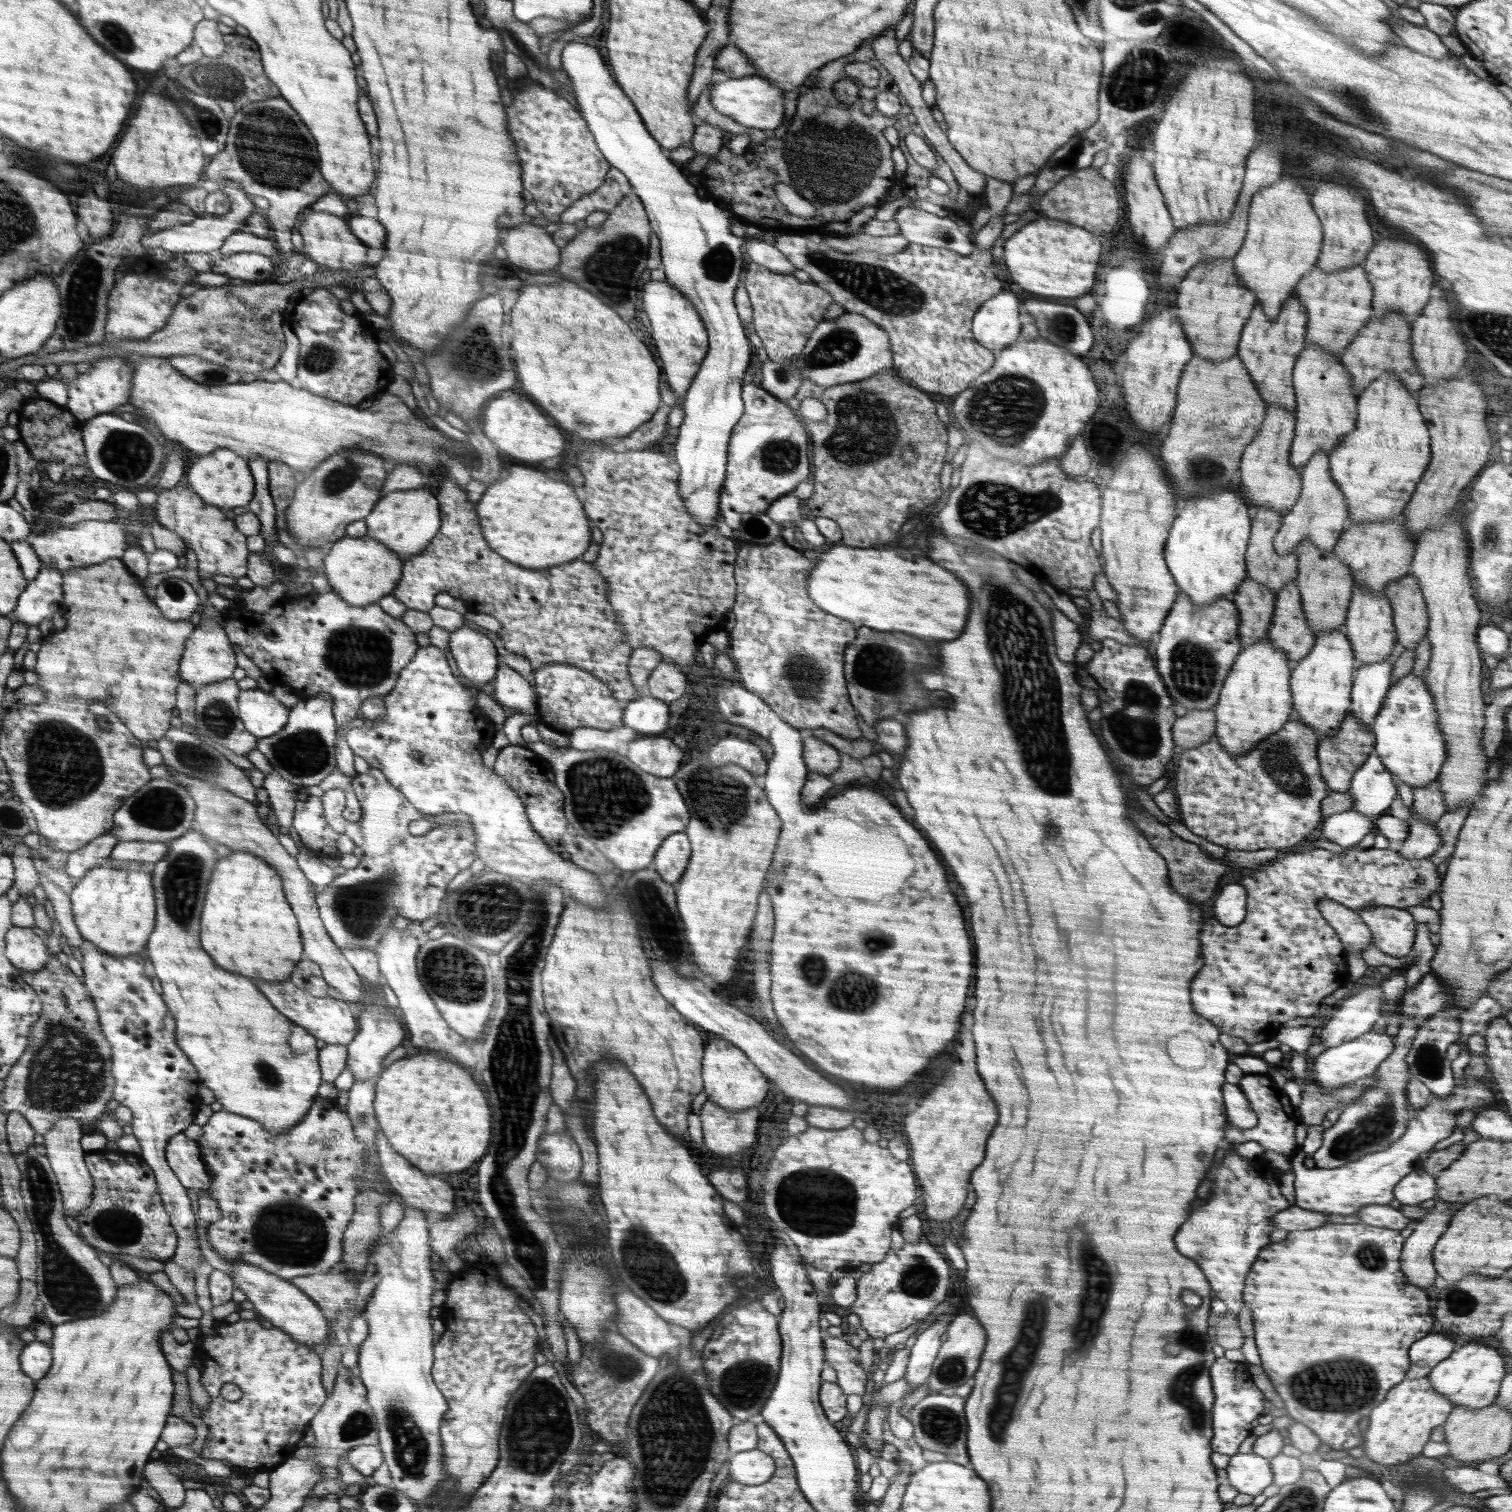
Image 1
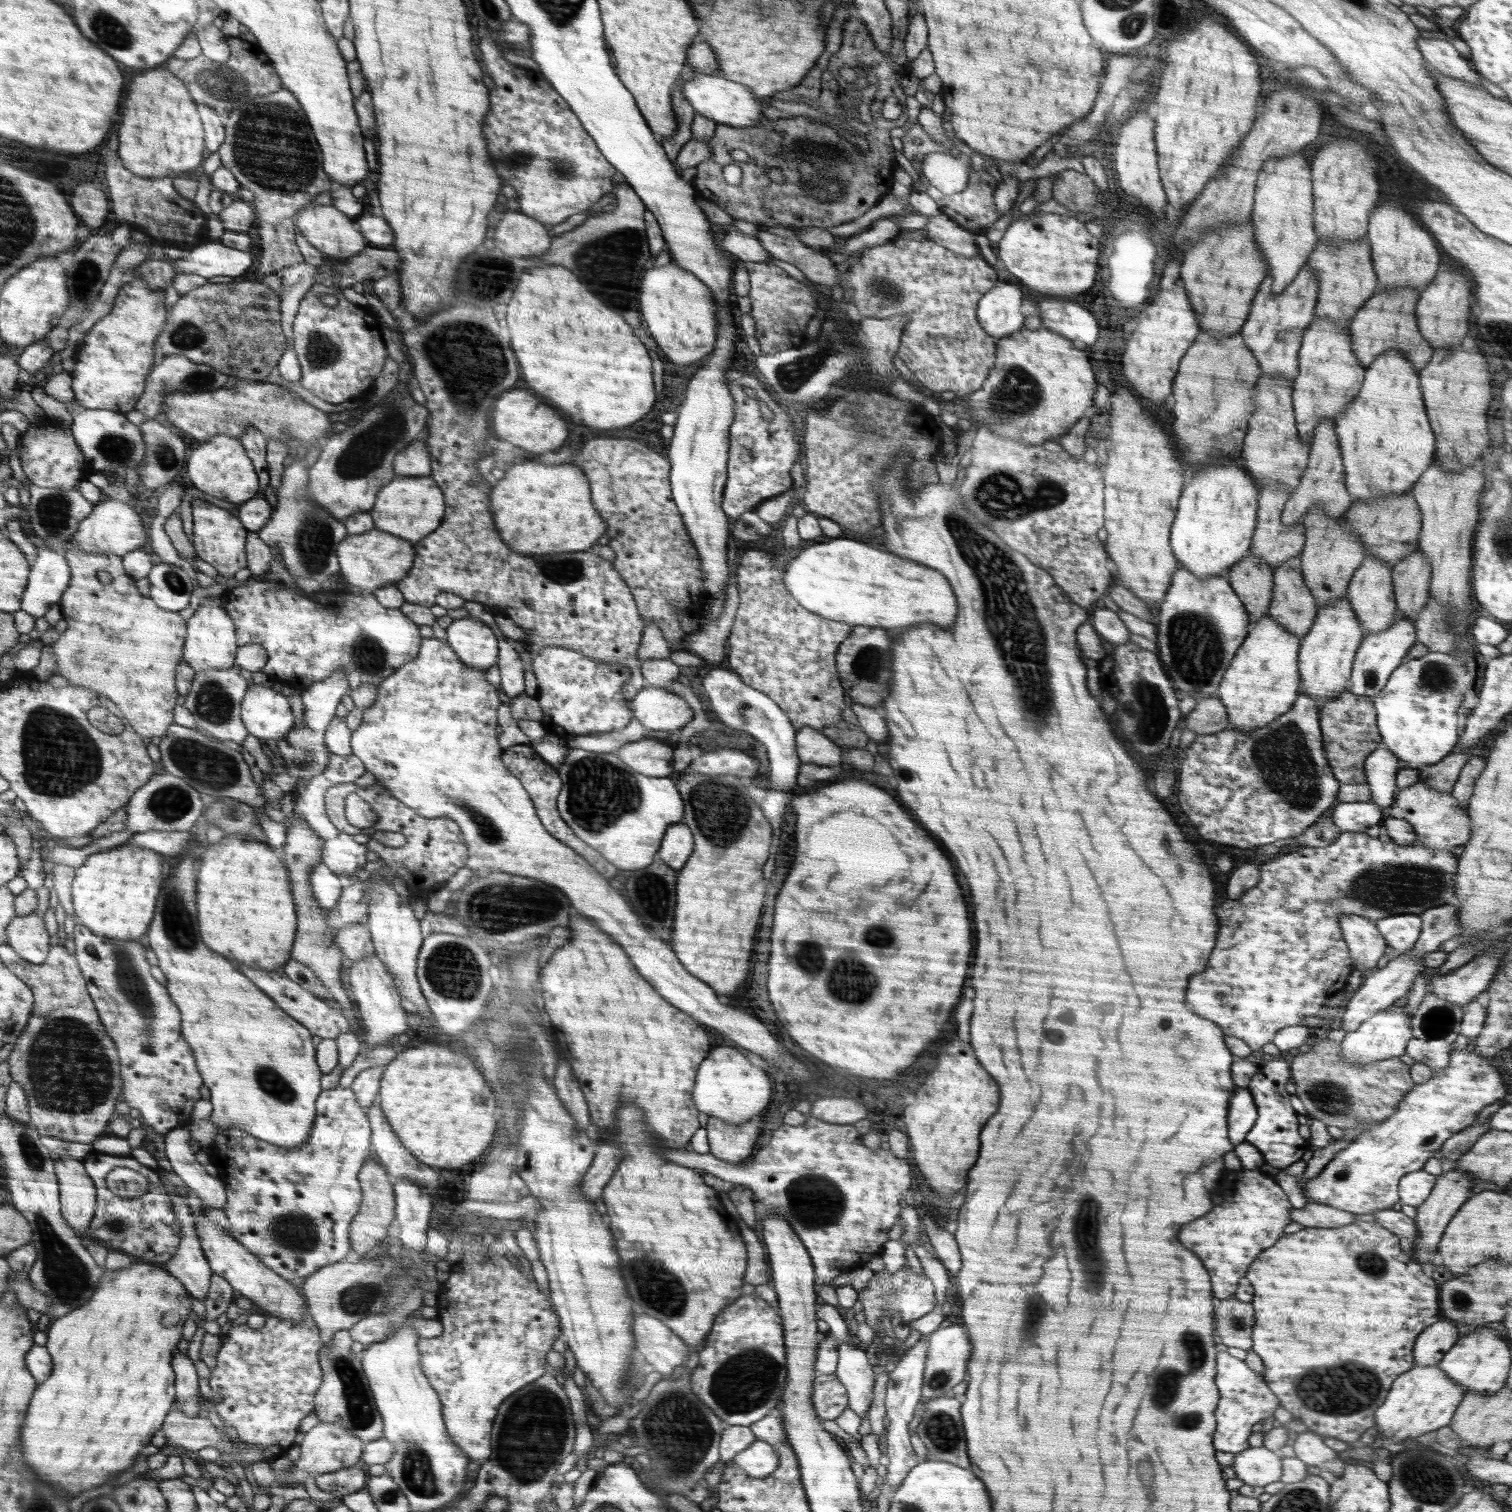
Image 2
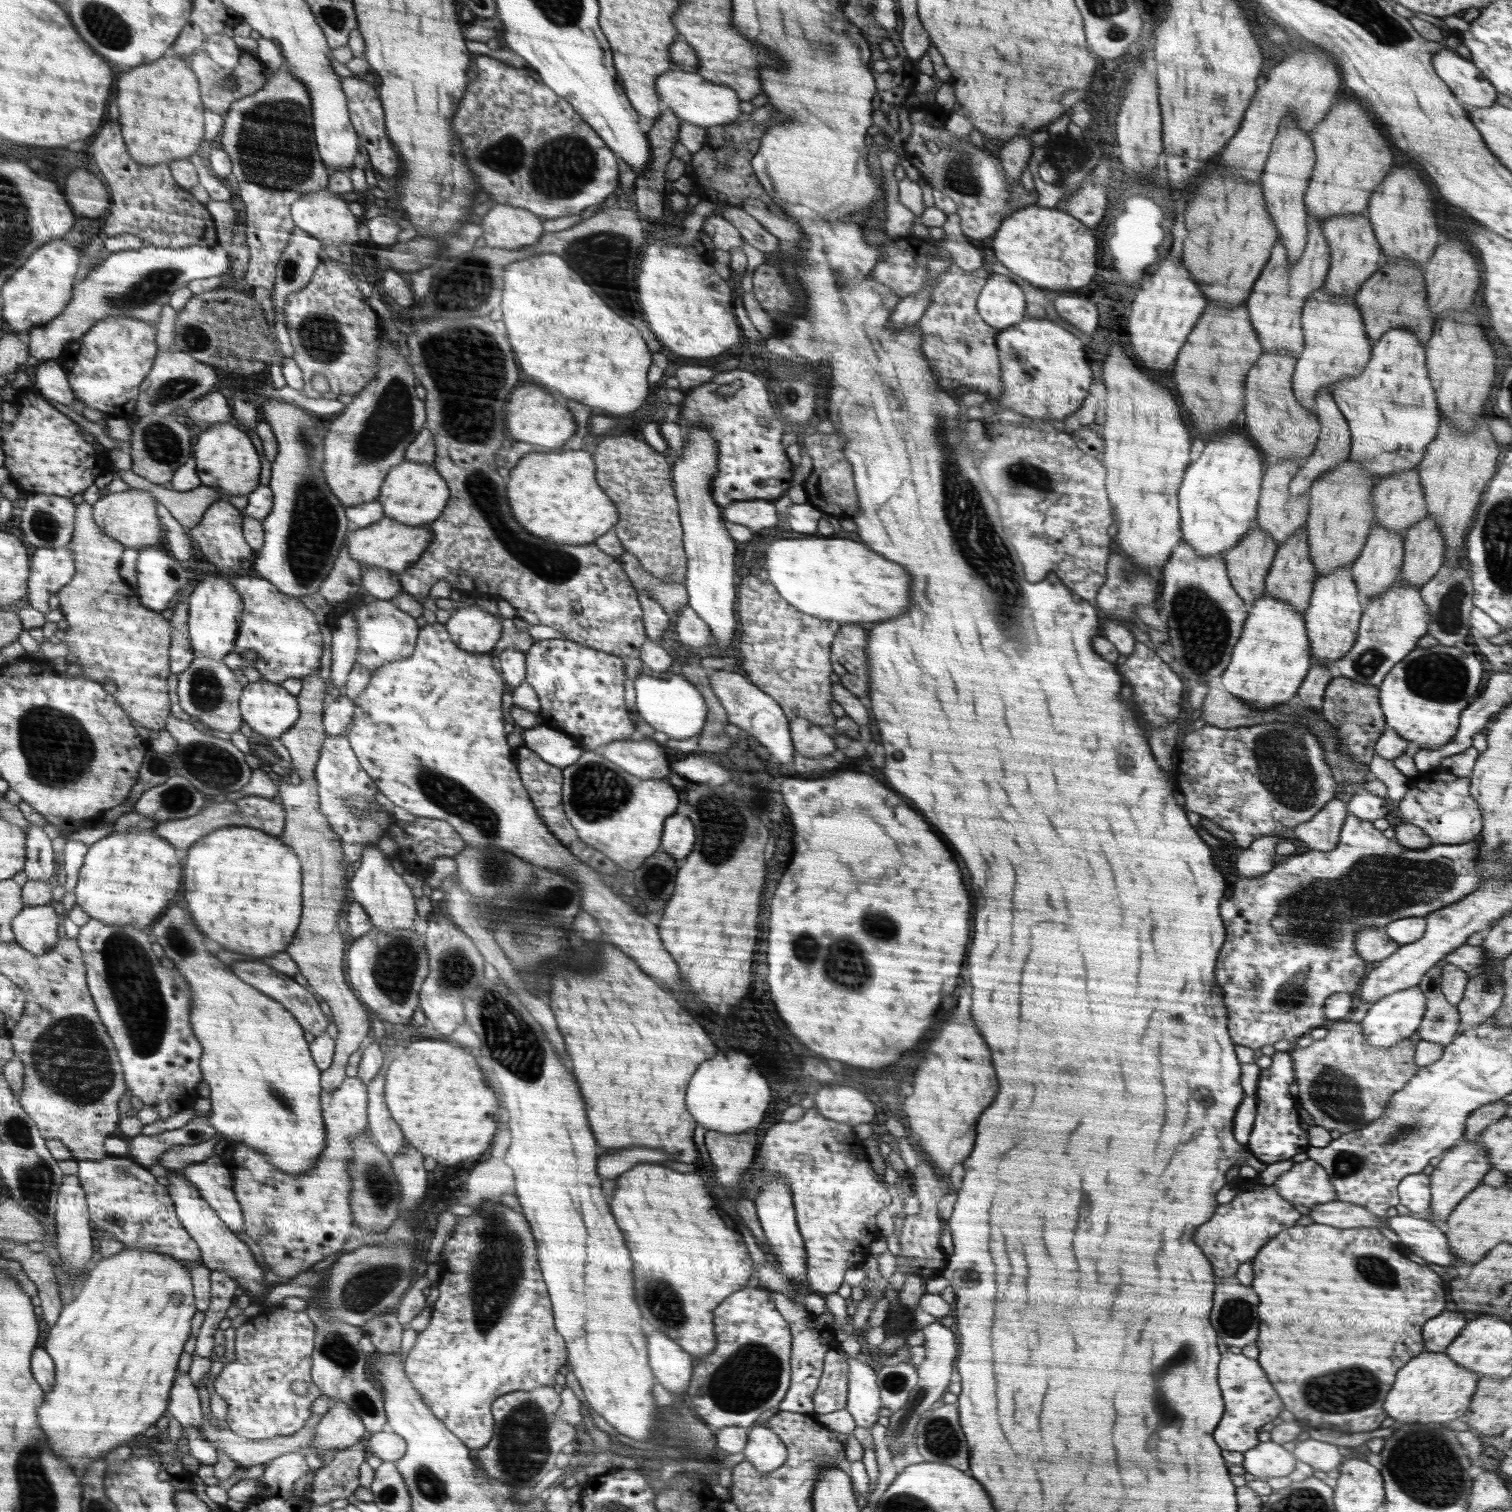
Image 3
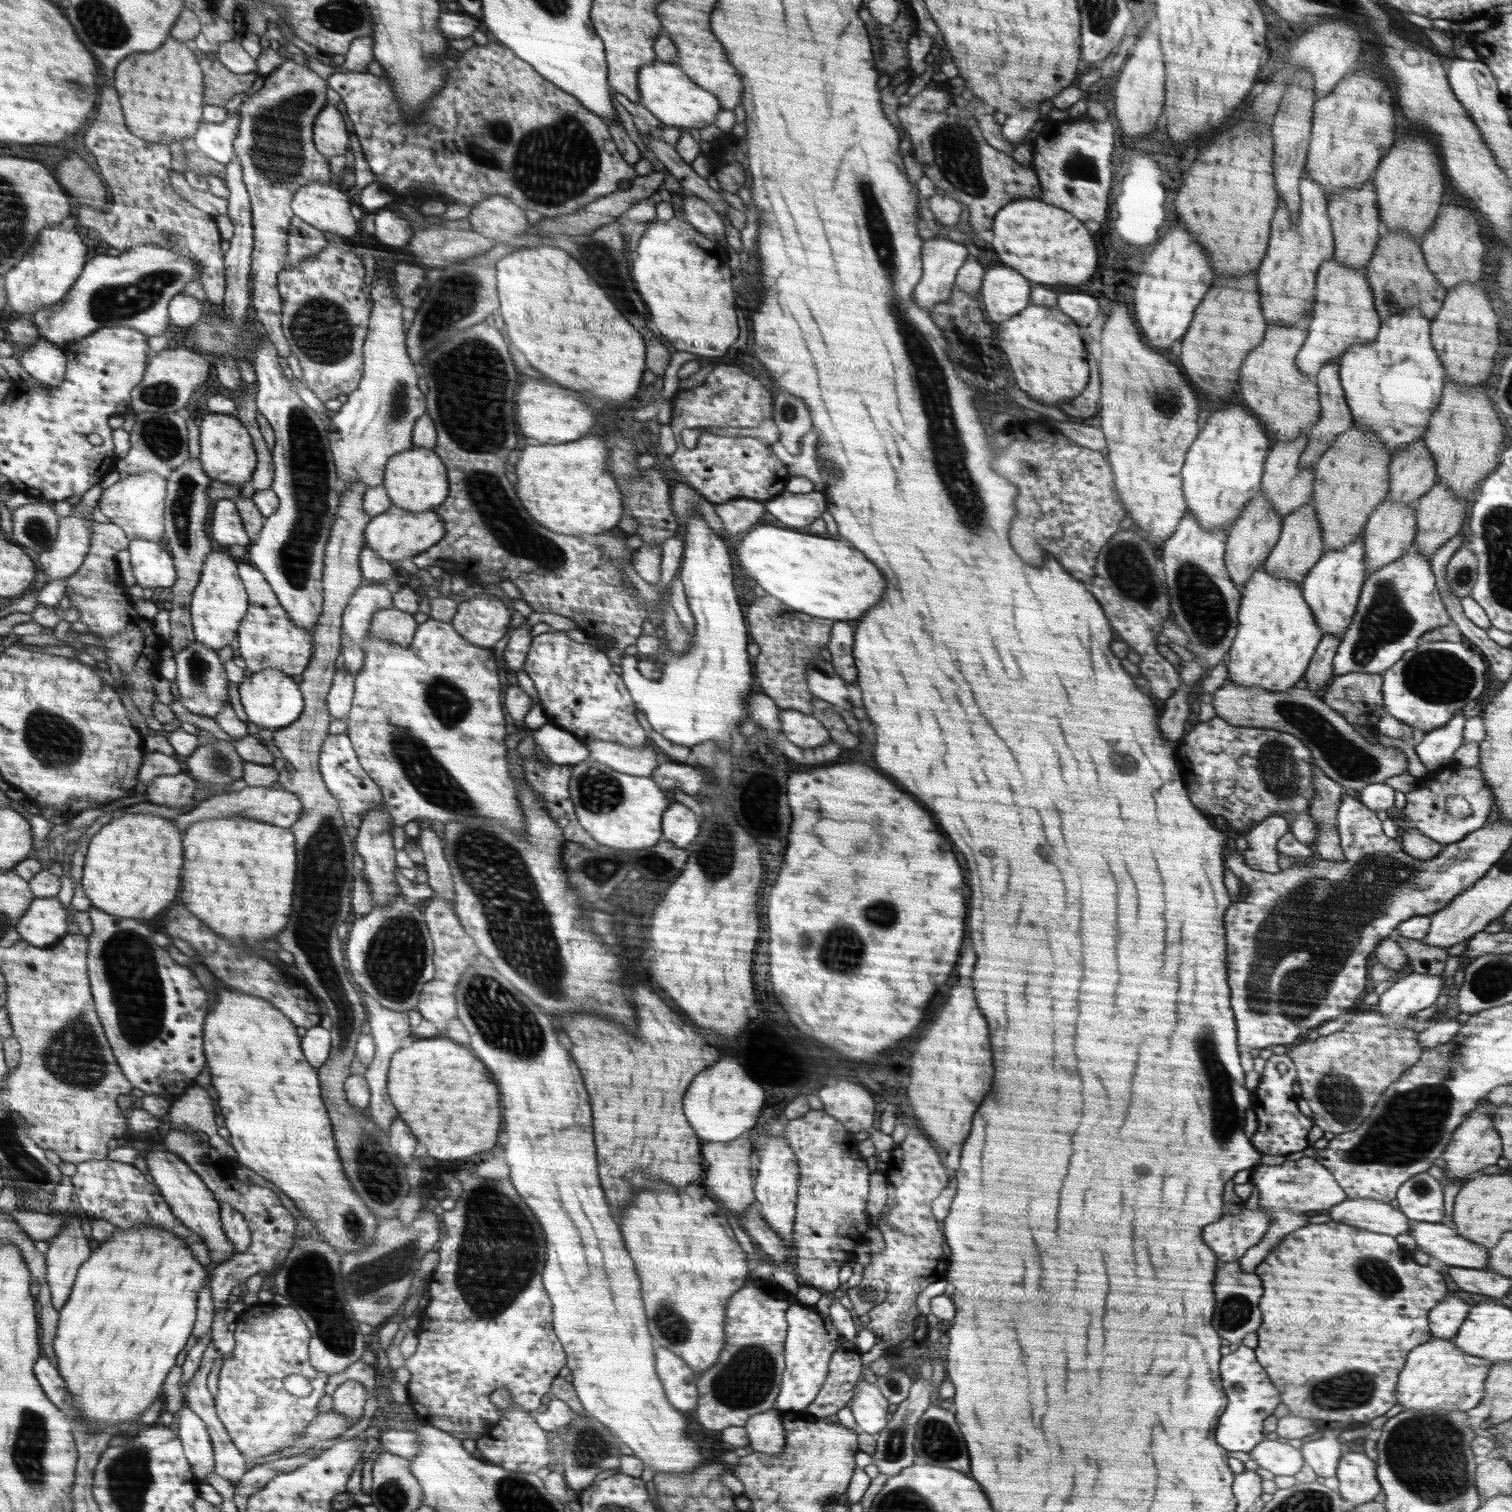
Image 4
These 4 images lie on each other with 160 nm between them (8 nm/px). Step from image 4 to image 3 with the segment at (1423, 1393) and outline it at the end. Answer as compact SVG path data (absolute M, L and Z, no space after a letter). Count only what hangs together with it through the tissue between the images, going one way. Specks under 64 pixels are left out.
M1424 1350L1396 1374L1396 1382L1384 1402L1384 1412L1394 1418L1396 1425L1411 1422L1456 1424L1457 1418L1468 1410L1479 1378L1478 1373L1456 1364L1445 1352Z

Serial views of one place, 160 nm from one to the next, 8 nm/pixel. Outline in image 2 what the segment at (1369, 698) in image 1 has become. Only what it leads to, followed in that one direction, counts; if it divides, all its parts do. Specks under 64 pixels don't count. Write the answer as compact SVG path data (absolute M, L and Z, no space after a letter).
M1397 615L1395 621L1378 634L1366 634L1353 660L1353 669L1349 678L1349 691L1358 696L1375 697L1384 688L1390 675L1404 660L1412 645L1416 644L1414 619Z

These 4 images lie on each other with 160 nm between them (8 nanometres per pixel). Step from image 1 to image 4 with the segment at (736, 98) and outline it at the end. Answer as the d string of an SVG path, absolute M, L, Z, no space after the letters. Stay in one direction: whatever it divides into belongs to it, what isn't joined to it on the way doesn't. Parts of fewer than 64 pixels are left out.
M657 59L639 70L640 103L658 118L663 126L677 128L704 128L715 122L716 115L723 110L723 105L709 90L704 90L691 79L676 63Z

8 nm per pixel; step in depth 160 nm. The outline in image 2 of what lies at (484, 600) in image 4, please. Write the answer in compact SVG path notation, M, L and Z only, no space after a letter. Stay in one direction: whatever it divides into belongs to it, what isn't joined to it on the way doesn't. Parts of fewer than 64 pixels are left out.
M477 617L454 619L446 628L446 640L468 666L486 670L499 660L498 640L494 632Z

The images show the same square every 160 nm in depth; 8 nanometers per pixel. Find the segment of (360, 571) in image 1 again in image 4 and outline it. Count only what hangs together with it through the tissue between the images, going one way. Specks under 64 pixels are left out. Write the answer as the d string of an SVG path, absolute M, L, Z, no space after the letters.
M392 505L386 512L370 519L364 531L364 540L365 546L371 548L382 560L398 564L400 560L421 554L438 544L446 534L446 523L435 509L410 512Z

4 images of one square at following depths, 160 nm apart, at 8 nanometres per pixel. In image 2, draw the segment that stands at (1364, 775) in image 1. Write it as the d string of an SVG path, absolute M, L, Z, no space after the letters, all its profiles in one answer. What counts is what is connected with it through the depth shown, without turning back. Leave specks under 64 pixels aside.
M1378 746L1365 760L1365 783L1370 789L1371 801L1382 809L1394 807L1398 793L1396 775L1400 766L1401 762L1396 755L1383 746Z

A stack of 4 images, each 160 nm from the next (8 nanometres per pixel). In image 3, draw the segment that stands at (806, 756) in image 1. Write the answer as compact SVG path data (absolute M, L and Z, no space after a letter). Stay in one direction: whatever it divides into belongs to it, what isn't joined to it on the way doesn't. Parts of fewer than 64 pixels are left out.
M795 718L789 721L789 729L794 750L798 754L818 758L828 756L837 749L829 731L809 720Z

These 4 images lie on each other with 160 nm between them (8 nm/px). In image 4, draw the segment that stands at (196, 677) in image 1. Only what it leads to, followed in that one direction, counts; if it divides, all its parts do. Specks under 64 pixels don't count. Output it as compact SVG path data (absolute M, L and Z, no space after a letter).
M216 551L207 554L190 602L191 625L195 640L202 642L204 646L211 646L214 650L230 645L237 636L240 621L250 604L232 556L228 556L226 552Z

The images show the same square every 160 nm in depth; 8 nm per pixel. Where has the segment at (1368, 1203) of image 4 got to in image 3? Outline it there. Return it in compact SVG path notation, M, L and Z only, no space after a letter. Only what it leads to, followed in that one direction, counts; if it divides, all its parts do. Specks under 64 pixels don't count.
M1333 1200L1324 1204L1310 1207L1309 1216L1314 1223L1322 1223L1334 1228L1376 1227L1379 1222L1388 1222L1389 1218L1398 1215L1395 1206L1388 1208L1385 1218L1366 1210L1363 1206Z

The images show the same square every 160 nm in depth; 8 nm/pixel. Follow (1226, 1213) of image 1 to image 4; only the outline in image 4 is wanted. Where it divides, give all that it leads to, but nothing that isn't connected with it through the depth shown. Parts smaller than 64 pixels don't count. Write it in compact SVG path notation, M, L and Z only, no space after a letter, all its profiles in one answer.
M1242 1207L1242 1210L1239 1210L1236 1214L1224 1214L1220 1218L1220 1222L1206 1226L1202 1238L1204 1238L1204 1244L1212 1246L1212 1250L1214 1250L1220 1262L1234 1262L1239 1261L1248 1248L1256 1246L1256 1242L1260 1242L1264 1238L1268 1228L1270 1228L1270 1216L1267 1212L1264 1212L1263 1208L1250 1210L1247 1207Z

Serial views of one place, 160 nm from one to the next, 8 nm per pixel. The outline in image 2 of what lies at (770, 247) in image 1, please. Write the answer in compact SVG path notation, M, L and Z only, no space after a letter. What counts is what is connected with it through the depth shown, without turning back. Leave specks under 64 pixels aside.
M728 227L725 233L722 246L734 257L744 262L770 262L772 256L756 237L745 235L734 227Z

